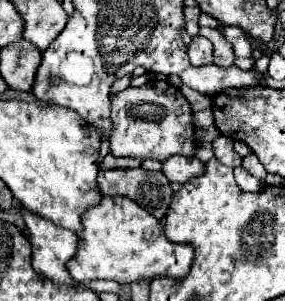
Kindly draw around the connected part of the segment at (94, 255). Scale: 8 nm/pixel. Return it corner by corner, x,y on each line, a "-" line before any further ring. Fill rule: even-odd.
102,197
98,205
92,205
86,209
82,215
82,227
84,231
78,233
78,249
72,257
72,261
66,263
70,277
76,283
82,281
92,281
92,279
112,279
118,283
134,283
140,281
142,277
154,279
154,277
172,277
172,279
182,279
188,275
188,269
192,265
192,247
188,245
176,245
170,243
164,237
162,223
156,221
150,213
146,213
138,203
134,203
128,197

